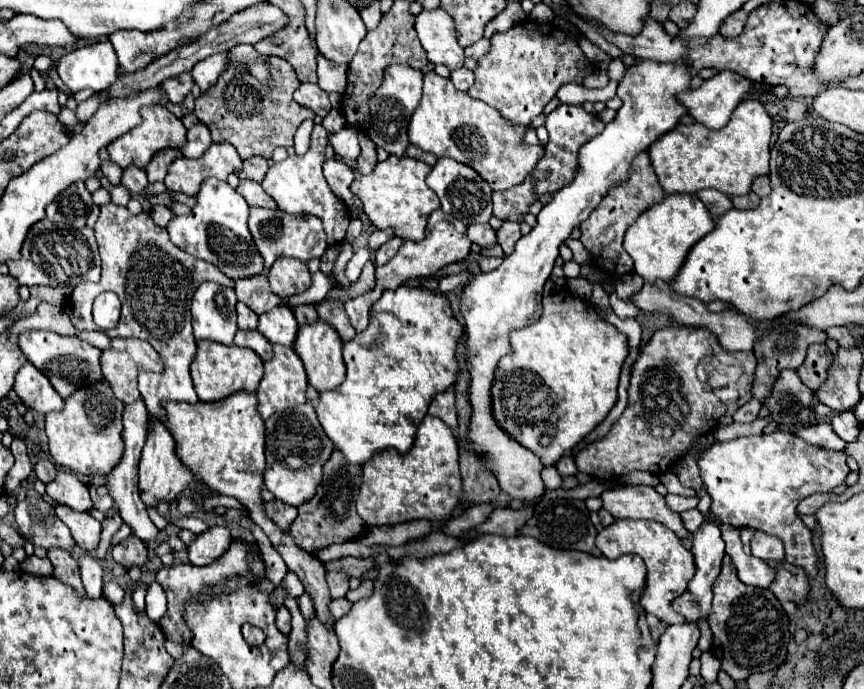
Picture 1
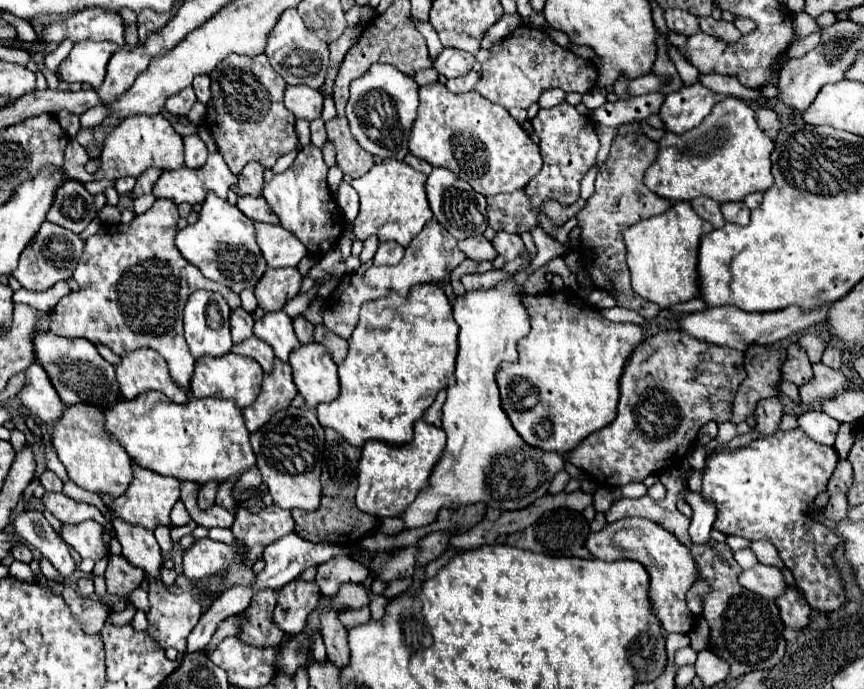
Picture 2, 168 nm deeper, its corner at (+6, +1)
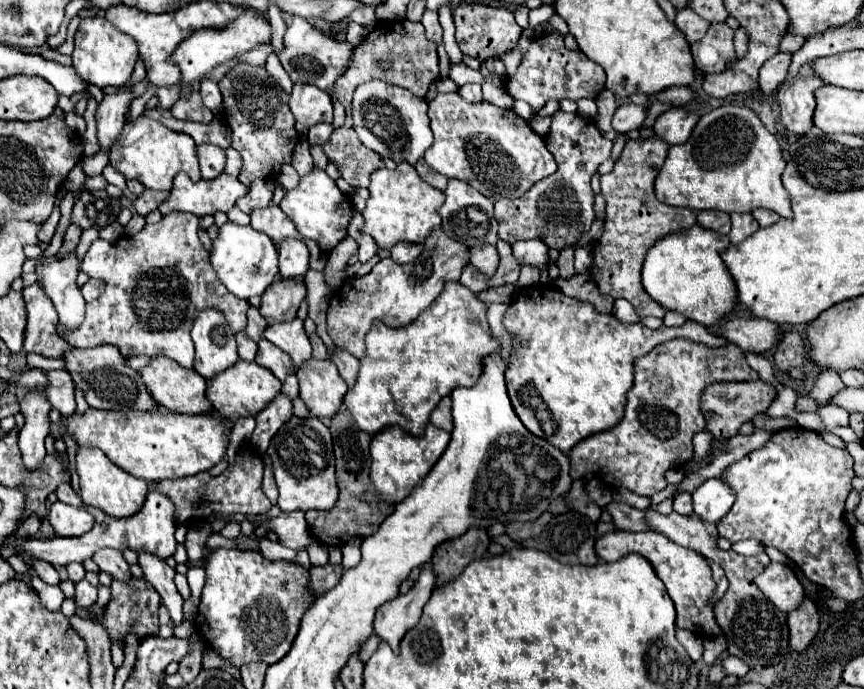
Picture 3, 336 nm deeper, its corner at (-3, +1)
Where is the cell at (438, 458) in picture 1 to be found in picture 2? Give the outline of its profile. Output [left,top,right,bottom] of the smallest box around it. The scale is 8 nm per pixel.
[357,419,445,517]

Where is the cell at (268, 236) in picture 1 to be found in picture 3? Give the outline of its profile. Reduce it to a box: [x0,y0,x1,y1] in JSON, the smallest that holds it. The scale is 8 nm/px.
[278,239,308,277]

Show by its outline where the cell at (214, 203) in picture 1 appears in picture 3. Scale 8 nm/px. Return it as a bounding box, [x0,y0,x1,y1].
[210,221,278,299]

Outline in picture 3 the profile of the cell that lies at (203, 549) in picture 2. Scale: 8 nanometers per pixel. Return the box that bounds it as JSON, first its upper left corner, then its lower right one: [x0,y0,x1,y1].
[198,549,310,667]

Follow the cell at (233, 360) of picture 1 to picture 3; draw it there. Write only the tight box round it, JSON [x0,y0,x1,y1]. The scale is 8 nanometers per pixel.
[206,359,282,419]

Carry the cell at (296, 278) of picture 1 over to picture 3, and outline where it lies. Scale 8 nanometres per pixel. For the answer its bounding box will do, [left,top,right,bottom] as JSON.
[260,277,306,325]

